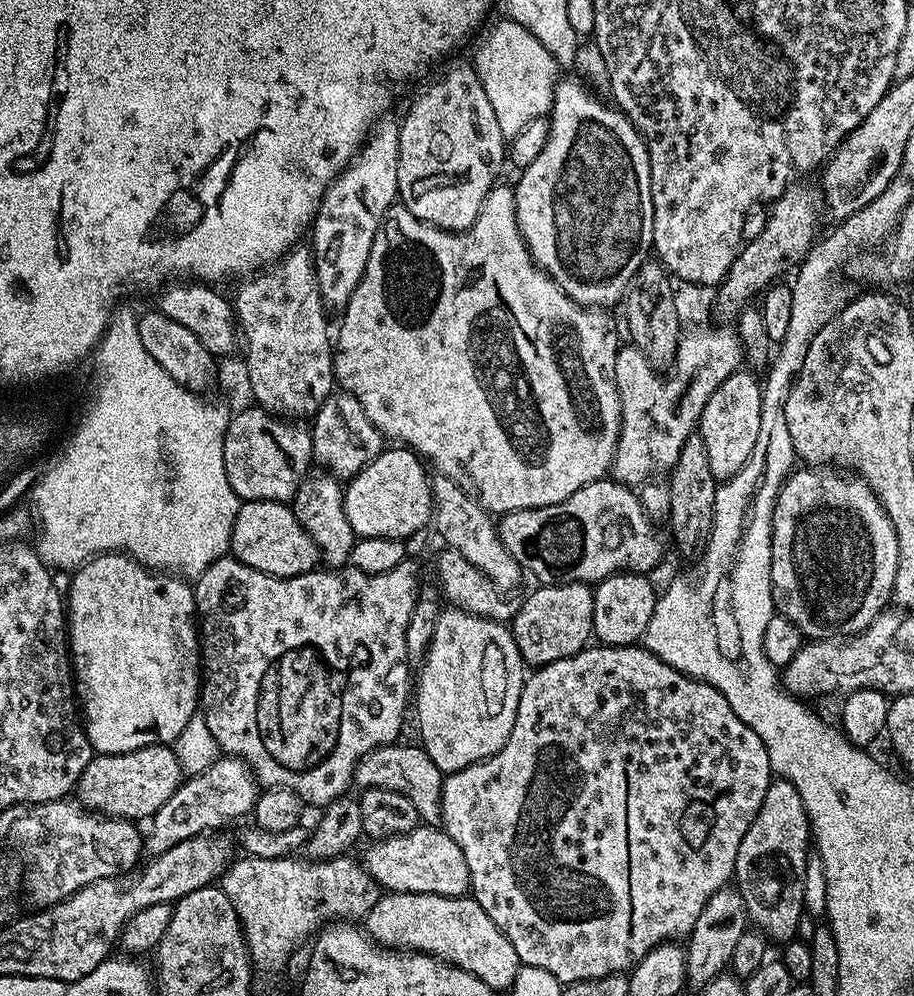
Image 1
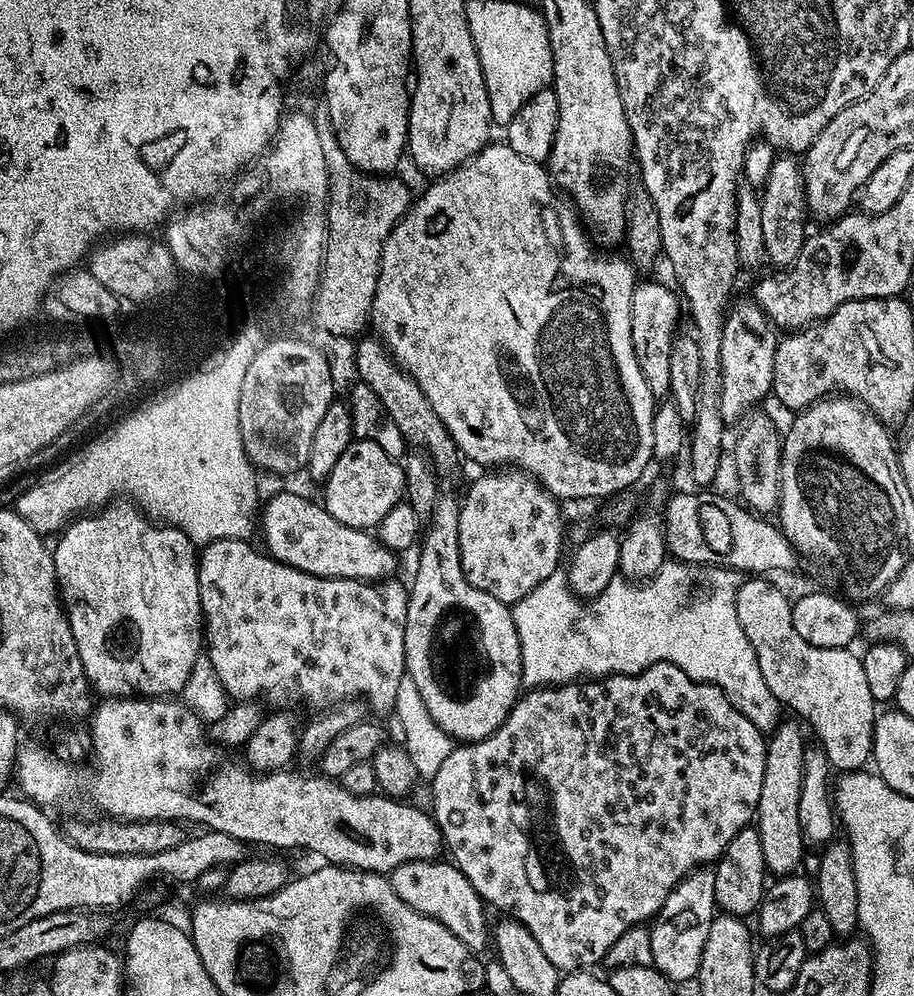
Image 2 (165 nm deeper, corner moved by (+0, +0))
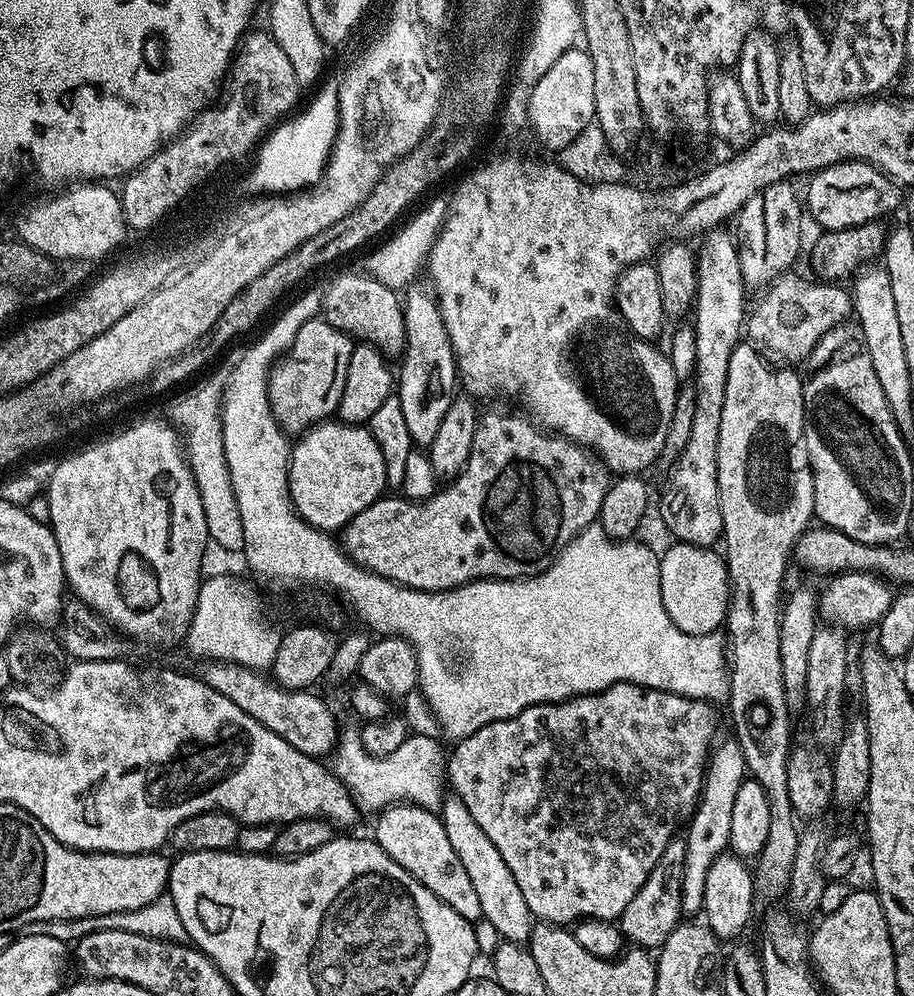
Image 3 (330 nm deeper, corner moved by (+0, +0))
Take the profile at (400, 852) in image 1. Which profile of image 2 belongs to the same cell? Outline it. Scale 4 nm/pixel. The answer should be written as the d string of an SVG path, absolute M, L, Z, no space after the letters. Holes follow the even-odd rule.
M129 696L127 698L104 698L95 705L94 711L90 716L90 729L92 734L92 751L91 755L96 756L96 769L93 772L87 772L86 769L76 769L74 765L67 764L64 760L59 760L56 756L51 756L44 748L32 744L29 748L21 747L16 753L16 767L14 769L15 783L20 783L19 791L27 799L35 802L40 806L49 806L48 804L64 804L68 796L72 800L89 800L90 803L96 804L97 813L103 814L108 818L117 820L175 820L185 822L184 820L193 820L196 824L204 824L205 829L222 834L230 834L236 840L247 842L249 845L260 843L269 844L272 848L309 848L312 852L317 852L321 856L321 861L327 862L332 866L343 866L345 868L357 868L363 872L378 872L381 874L391 874L398 866L406 862L415 860L434 860L441 855L444 848L444 839L440 833L440 827L437 826L436 820L432 817L431 811L415 808L412 804L404 804L403 799L393 798L385 794L373 794L371 796L355 796L350 794L335 779L329 778L323 774L316 776L299 776L291 770L269 771L267 774L257 774L251 767L243 768L240 764L228 764L229 753L221 745L213 742L206 735L205 721L200 719L199 714L189 708L180 698L161 698L159 696Z

